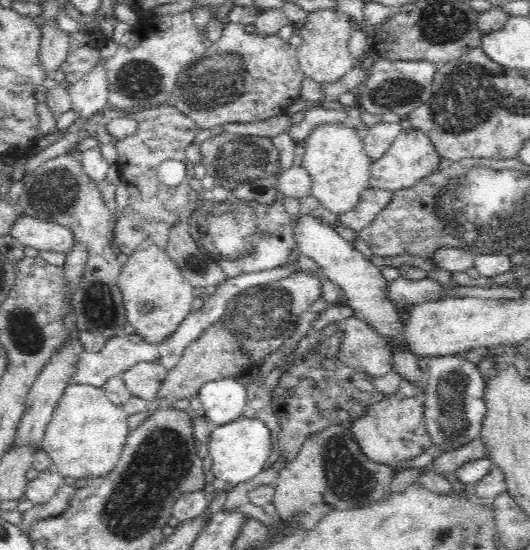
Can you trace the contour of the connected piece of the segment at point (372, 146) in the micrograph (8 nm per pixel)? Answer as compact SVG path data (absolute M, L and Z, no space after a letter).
M379 123L363 134L364 151L372 163L379 161L402 131L400 123Z

